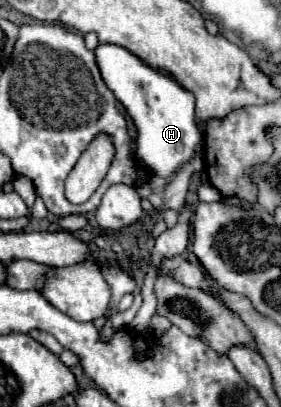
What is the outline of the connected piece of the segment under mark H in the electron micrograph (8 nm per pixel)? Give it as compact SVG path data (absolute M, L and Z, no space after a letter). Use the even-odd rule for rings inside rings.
M100 43L96 49L96 63L100 67L102 79L106 81L108 89L114 93L114 97L126 107L128 115L134 119L138 137L136 137L136 157L140 163L144 163L154 175L160 177L170 177L182 163L188 163L192 155L200 149L202 143L202 133L198 129L196 117L194 117L194 97L190 91L182 89L170 75L164 75L146 63L142 63L136 55L132 55L128 49L120 45L110 45L110 43Z

